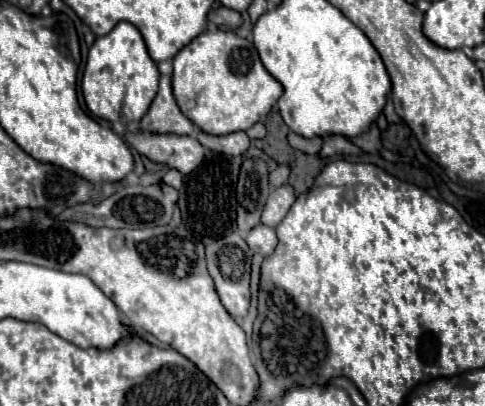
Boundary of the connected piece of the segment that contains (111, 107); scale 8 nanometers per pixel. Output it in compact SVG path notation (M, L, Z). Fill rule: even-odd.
M119 22L107 36L97 38L91 46L81 90L87 108L93 110L95 116L109 122L129 124L141 120L141 116L147 112L157 94L157 84L157 64L149 58L141 32L131 22Z

